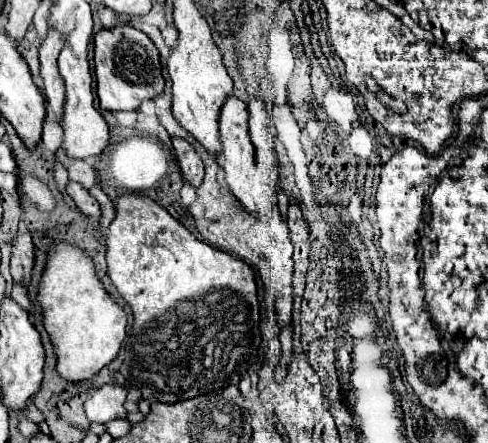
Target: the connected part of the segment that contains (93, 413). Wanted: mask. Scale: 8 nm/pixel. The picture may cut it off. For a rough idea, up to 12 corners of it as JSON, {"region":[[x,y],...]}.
{"region":[[104,384],[86,404],[90,422],[126,418],[128,390]]}

